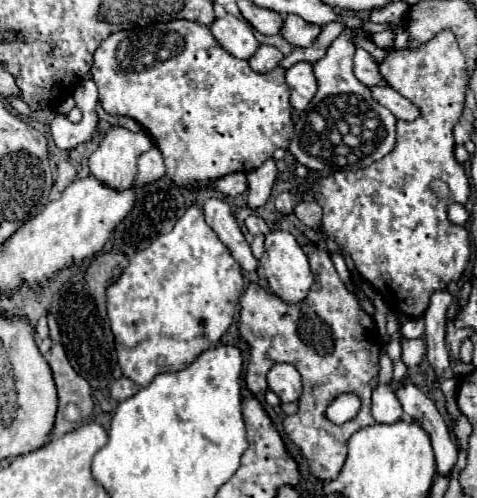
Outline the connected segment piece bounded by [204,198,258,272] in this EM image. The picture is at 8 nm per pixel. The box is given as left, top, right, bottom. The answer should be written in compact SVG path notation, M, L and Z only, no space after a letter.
M210 198L210 200L204 202L204 216L206 216L208 226L228 246L228 250L232 252L236 262L242 266L242 270L256 272L258 260L252 256L250 244L246 242L236 218L234 218L230 204L224 202L224 200L218 200L218 198Z

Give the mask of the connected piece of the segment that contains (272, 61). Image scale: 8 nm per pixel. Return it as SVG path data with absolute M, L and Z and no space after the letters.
M260 46L258 52L248 62L250 62L250 68L254 72L270 72L270 70L274 70L280 64L282 58L284 58L284 54L278 48L274 48L274 46Z

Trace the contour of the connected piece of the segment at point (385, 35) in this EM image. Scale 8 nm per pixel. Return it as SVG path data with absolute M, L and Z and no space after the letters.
M390 29L384 32L375 33L371 36L371 40L374 42L374 44L386 50L393 48L394 39L395 39L395 33Z

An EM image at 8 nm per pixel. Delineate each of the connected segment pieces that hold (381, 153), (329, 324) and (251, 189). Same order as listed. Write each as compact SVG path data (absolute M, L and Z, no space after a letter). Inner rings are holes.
M344 28L330 44L326 56L314 64L318 92L300 114L294 126L294 140L288 148L300 164L316 172L334 174L366 168L384 158L396 144L396 116L388 108L382 108L382 104L370 96L370 88L352 72L356 50L350 40L352 34L352 28Z
M306 244L304 252L310 260L314 284L302 302L282 302L254 282L240 298L240 336L250 344L246 386L254 392L256 384L266 380L272 364L288 362L296 366L304 382L304 392L300 396L300 410L284 418L284 430L308 458L314 476L334 480L344 466L350 436L360 428L374 424L370 414L372 388L368 382L380 372L380 334L372 316L360 308L356 296L340 280L328 250L316 244ZM344 392L360 396L362 408L354 420L338 426L326 418L326 408Z
M270 158L266 160L266 164L258 166L254 172L248 172L248 208L256 210L258 206L264 206L270 190L274 186L274 180L278 176L278 168L276 168L276 160Z

